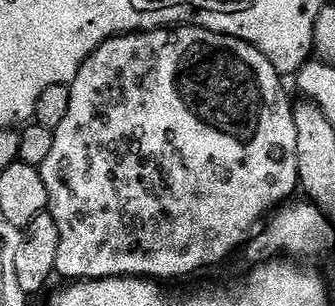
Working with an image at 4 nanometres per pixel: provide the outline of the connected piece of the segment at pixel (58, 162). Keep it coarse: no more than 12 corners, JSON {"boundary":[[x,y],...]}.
{"boundary":[[199,26],[100,44],[40,168],[66,280],[220,265],[293,105]]}

